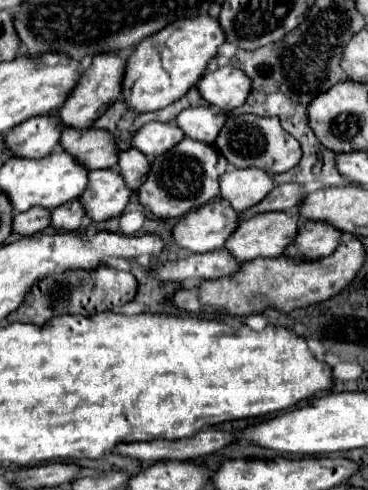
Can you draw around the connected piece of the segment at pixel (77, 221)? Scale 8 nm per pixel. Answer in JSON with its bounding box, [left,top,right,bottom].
[51,200,85,230]

